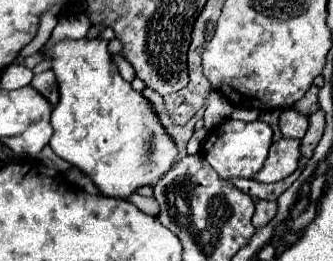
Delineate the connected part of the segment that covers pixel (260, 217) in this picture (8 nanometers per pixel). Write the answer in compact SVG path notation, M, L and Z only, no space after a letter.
M258 201L258 203L256 203L256 211L254 211L254 219L252 219L254 227L258 229L258 227L266 225L270 219L274 219L276 209L278 209L276 203L264 203L264 201Z

